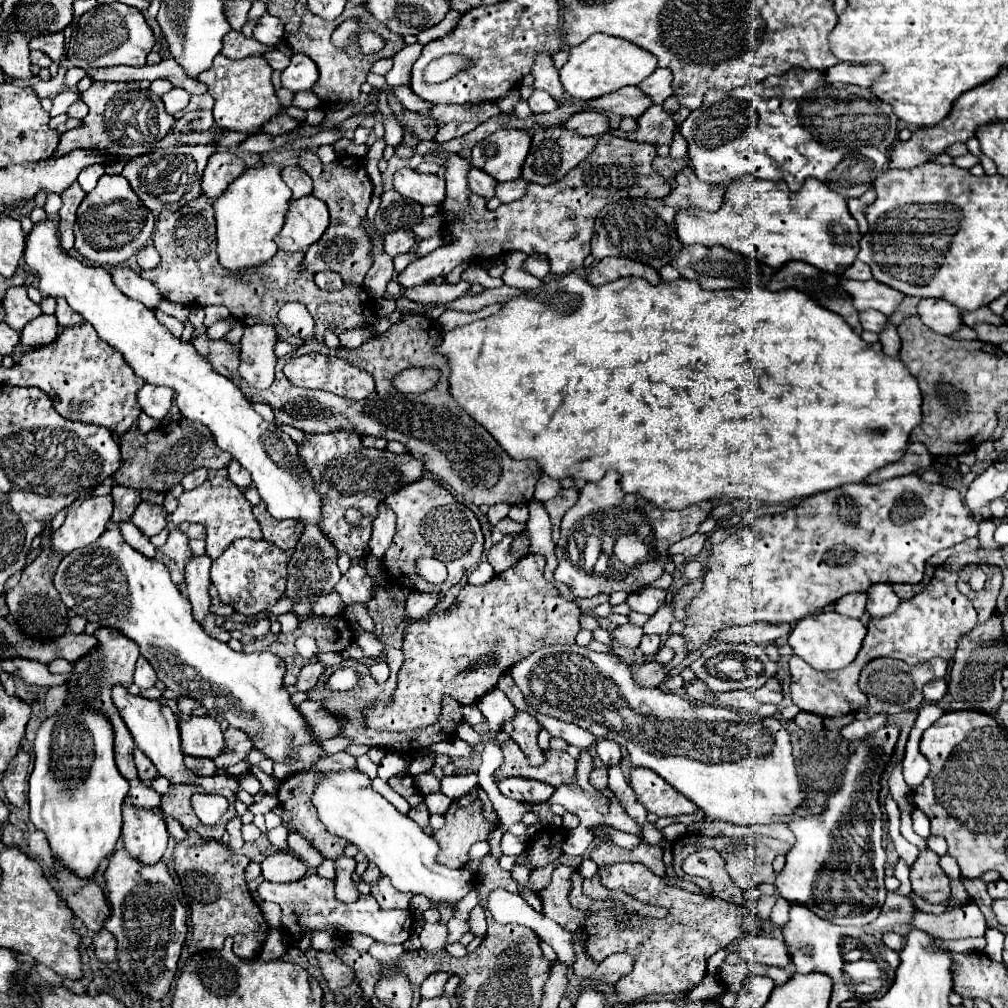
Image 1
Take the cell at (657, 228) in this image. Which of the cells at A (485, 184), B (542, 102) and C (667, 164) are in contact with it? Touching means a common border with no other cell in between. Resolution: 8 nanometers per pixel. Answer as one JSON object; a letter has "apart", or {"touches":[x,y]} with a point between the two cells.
{"A":"apart","B":"apart","C":"apart"}

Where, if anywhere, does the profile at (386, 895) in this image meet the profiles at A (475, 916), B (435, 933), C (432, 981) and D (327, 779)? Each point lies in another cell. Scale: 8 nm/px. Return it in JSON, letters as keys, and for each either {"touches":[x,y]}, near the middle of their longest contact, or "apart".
{"A":"apart","B":"apart","C":"apart","D":{"touches":[395,887]}}

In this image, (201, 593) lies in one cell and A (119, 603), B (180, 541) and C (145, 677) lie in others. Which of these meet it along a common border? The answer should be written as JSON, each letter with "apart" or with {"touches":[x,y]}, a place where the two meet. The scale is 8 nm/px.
{"A":{"touches":[191,609]},"B":{"touches":[184,567]},"C":"apart"}

